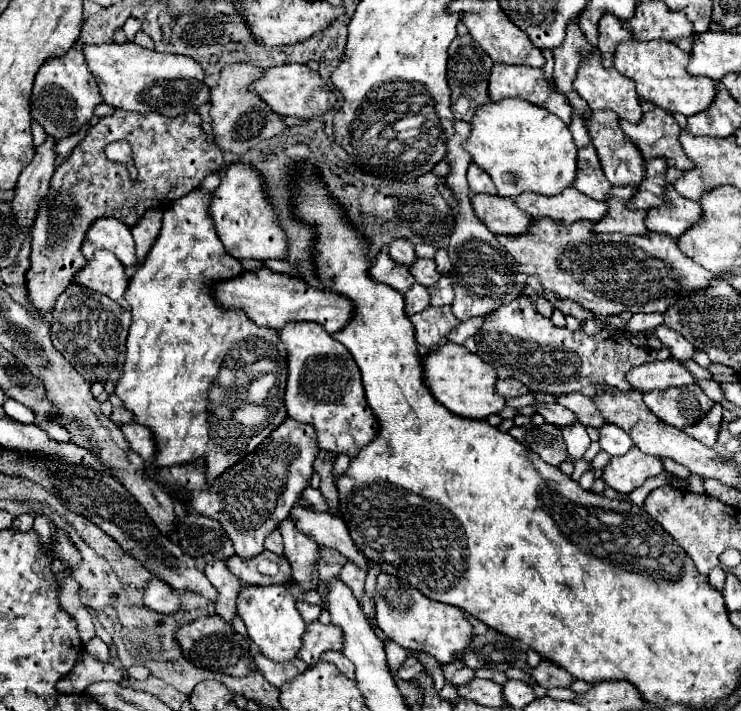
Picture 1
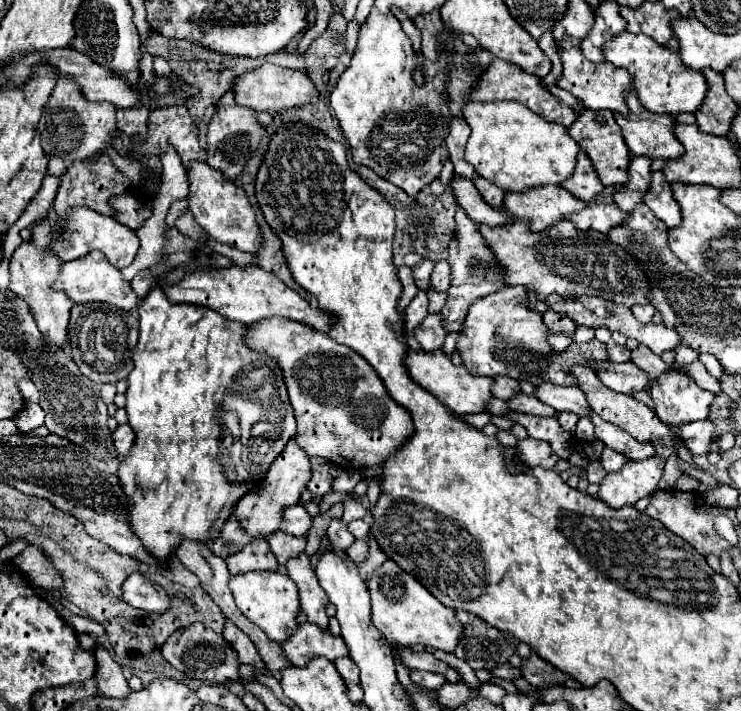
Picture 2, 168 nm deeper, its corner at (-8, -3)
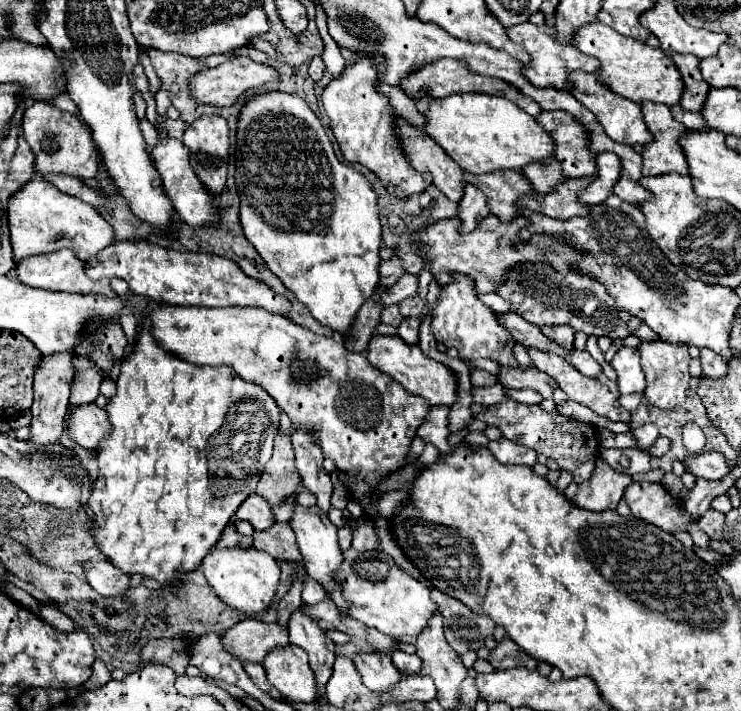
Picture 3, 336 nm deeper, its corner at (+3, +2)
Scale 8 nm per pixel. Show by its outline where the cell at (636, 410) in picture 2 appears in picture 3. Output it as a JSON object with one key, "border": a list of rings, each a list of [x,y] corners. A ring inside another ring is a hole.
{"border":[[[529,348],[529,356],[535,368],[541,372],[549,374],[561,390],[575,402],[591,408],[595,414],[609,418],[609,420],[621,420],[627,422],[627,412],[619,406],[619,400],[611,390],[599,382],[597,378],[587,378],[583,376],[577,368],[569,366],[561,356],[549,354],[549,352],[539,352]]]}

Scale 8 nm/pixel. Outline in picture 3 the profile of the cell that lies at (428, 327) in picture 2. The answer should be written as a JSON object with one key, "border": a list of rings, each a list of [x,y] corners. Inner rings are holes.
{"border":[[[405,318],[401,324],[399,324],[399,336],[407,342],[407,344],[417,344],[419,342],[419,324],[421,320],[419,318]]]}

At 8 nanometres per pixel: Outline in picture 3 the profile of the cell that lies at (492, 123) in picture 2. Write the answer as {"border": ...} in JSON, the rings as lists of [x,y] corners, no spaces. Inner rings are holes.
{"border":[[[489,94],[445,96],[441,100],[431,102],[425,120],[427,120],[429,136],[463,168],[463,172],[469,174],[495,174],[501,170],[521,172],[523,166],[527,164],[555,158],[557,146],[551,134],[543,126],[537,126],[537,120],[529,116],[525,110],[521,110],[515,102],[501,96],[489,96]]]}

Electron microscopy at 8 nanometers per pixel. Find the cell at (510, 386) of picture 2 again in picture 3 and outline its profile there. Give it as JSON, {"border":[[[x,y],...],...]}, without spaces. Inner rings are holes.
{"border":[[[471,370],[471,382],[473,382],[473,386],[493,386],[493,384],[497,384],[499,380],[497,380],[497,376],[493,376],[493,374],[489,374],[487,370]]]}

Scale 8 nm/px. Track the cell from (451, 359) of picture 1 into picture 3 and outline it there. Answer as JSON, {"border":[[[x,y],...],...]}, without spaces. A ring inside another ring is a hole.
{"border":[[[377,334],[377,338],[373,338],[373,342],[369,342],[367,360],[373,366],[381,368],[381,372],[389,374],[405,390],[423,396],[429,404],[451,406],[453,402],[457,402],[457,374],[447,364],[441,364],[433,358],[427,358],[419,346],[409,346],[409,344],[401,342],[399,336]]]}

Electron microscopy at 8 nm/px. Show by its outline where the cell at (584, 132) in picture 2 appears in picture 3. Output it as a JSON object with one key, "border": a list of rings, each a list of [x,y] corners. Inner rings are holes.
{"border":[[[561,110],[543,112],[537,122],[557,140],[557,160],[565,176],[583,178],[597,174],[597,154],[591,150],[591,132],[583,122]]]}

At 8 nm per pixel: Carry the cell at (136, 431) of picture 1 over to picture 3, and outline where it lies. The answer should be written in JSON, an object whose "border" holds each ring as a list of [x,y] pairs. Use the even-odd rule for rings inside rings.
{"border":[[[81,404],[81,406],[73,406],[69,418],[69,434],[79,446],[87,450],[95,450],[99,442],[111,434],[113,428],[109,424],[111,422],[105,410],[97,408],[95,404]]]}

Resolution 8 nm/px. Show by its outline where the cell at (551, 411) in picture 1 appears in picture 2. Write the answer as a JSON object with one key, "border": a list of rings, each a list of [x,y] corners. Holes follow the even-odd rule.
{"border":[[[518,393],[516,397],[512,397],[510,401],[506,401],[510,411],[516,413],[530,413],[530,415],[540,415],[540,417],[554,417],[556,411],[544,403],[540,403],[536,397],[526,395],[526,393]]]}

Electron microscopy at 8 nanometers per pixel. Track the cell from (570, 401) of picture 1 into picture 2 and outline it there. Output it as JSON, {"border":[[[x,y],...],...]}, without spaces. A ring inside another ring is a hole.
{"border":[[[540,383],[540,385],[536,385],[534,397],[540,399],[544,405],[550,405],[556,411],[572,411],[578,417],[586,417],[590,411],[588,401],[578,387]]]}

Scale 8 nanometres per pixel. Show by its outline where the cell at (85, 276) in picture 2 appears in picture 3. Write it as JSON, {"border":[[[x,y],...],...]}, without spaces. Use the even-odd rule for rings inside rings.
{"border":[[[59,250],[53,254],[43,254],[43,256],[33,256],[33,258],[23,258],[17,264],[15,270],[17,278],[31,286],[31,288],[43,288],[51,292],[69,292],[69,294],[93,294],[93,296],[105,296],[105,298],[117,298],[113,288],[109,286],[109,280],[91,280],[85,274],[85,262],[73,254],[73,250]]]}

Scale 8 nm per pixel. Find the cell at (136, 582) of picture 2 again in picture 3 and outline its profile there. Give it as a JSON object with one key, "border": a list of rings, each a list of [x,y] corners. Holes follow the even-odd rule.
{"border":[[[93,560],[85,564],[87,582],[101,594],[101,596],[123,596],[129,590],[131,576],[121,572],[109,560]]]}

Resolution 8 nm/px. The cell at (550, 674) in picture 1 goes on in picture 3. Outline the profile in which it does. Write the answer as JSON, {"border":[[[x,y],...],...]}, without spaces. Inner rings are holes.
{"border":[[[505,636],[505,640],[501,644],[497,644],[495,650],[491,650],[489,662],[497,668],[497,670],[511,670],[517,666],[529,668],[529,670],[537,670],[543,676],[549,676],[549,672],[553,670],[553,666],[549,666],[547,662],[535,660],[531,658],[525,650],[521,650],[511,638]]]}

